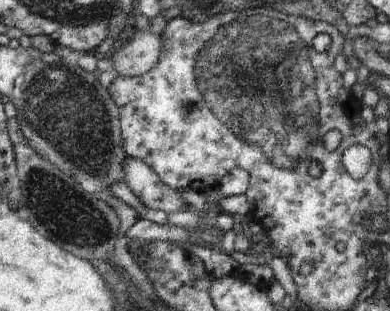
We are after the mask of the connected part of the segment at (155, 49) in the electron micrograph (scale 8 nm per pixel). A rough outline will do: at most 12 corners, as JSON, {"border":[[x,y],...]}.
{"border":[[135,30],[111,72],[143,76],[163,52],[161,36]]}

